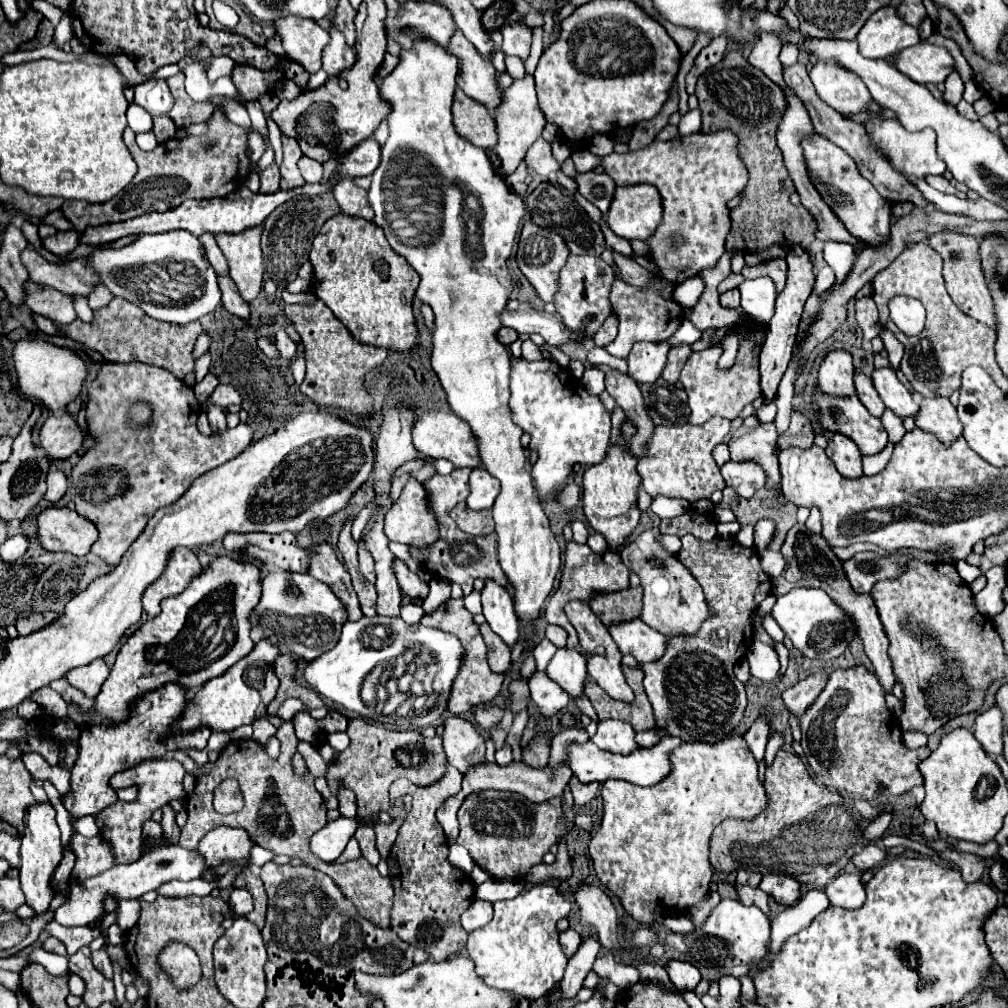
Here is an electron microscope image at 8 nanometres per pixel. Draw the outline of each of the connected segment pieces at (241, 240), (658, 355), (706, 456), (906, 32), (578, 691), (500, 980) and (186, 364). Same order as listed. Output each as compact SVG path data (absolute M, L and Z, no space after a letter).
M262 224L238 234L216 234L216 244L230 264L230 278L246 302L252 302L262 288L264 258L260 248Z
M636 342L628 356L628 374L638 382L656 382L662 376L662 370L666 368L666 354L668 354L666 342Z
M712 418L708 424L702 426L658 426L654 430L650 444L650 456L638 458L638 472L642 476L644 490L656 498L656 496L672 496L672 498L684 498L688 502L696 502L702 498L710 498L712 492L724 490L726 484L722 480L720 468L712 458L714 446L724 442L724 438L730 434L730 420L724 418Z
M896 4L880 8L858 32L860 52L866 58L888 58L908 46L918 44L918 28L906 24L896 16Z
M568 648L556 650L554 658L546 668L548 676L556 680L572 698L580 698L584 694L586 684L586 660L578 656L578 652L568 652Z
M536 884L512 900L500 900L494 904L494 918L490 924L470 932L468 954L476 964L476 974L492 988L516 992L538 1000L554 990L564 976L568 964L566 954L558 942L556 922L566 918L570 902L554 884Z
M114 298L108 308L100 308L98 312L94 312L92 324L74 320L70 326L60 326L60 330L74 342L80 342L86 350L100 352L108 362L140 360L142 364L164 368L174 376L178 376L180 380L184 380L188 372L194 372L192 348L196 338L202 334L200 322L190 322L186 326L180 326L180 324L154 320L126 298Z

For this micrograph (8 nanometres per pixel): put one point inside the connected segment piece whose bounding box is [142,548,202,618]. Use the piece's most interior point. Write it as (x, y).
(183, 565)

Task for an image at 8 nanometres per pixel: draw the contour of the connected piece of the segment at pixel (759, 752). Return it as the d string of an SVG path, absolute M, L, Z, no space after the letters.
M760 716L752 726L750 730L744 734L744 742L746 742L746 748L752 750L752 756L756 758L756 762L762 762L764 758L764 750L766 750L766 742L768 742L768 720L766 716Z

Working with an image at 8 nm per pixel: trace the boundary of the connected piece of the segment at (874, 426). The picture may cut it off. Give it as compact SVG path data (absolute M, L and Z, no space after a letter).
M822 392L814 394L820 406L822 426L830 432L840 432L852 438L864 456L878 454L888 444L888 434L880 420L876 420L858 396L840 400L838 396L824 396Z

